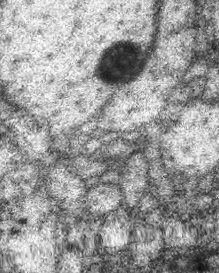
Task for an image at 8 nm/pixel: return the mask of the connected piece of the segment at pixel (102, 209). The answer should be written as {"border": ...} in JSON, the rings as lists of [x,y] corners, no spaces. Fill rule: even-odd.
{"border":[[[97,182],[87,189],[82,200],[88,218],[96,218],[112,212],[122,202],[122,189],[119,184]]]}

